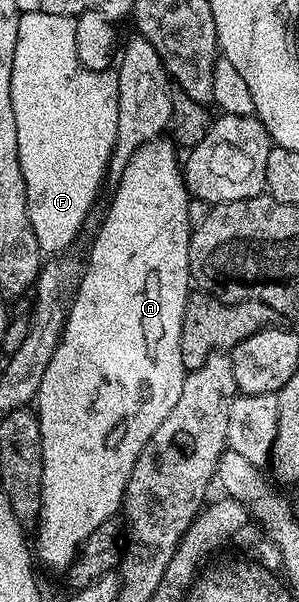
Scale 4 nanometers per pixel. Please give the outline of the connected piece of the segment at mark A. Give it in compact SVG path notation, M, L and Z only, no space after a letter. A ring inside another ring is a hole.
M158 138L151 140L148 144L143 144L133 154L133 158L129 158L129 162L125 166L125 170L121 174L121 178L114 185L115 193L111 196L111 205L107 208L107 213L103 216L103 221L99 224L99 233L95 236L95 241L91 244L91 257L86 257L85 267L83 269L83 279L79 281L79 289L75 292L75 298L71 301L71 308L67 311L67 321L63 327L63 336L59 340L57 350L53 354L53 358L49 362L49 367L45 370L45 378L41 378L41 386L39 387L39 395L37 397L37 415L39 425L41 426L41 454L43 455L43 473L41 474L41 510L37 527L39 527L39 552L37 548L37 556L44 560L51 568L60 568L66 570L70 568L71 563L75 561L79 555L79 547L85 542L85 538L89 538L89 534L93 534L93 530L97 530L97 526L101 526L107 520L112 519L122 509L123 495L125 494L125 486L129 482L129 474L133 474L133 462L137 462L137 454L141 454L141 450L145 450L145 442L149 442L149 438L153 438L153 434L157 431L157 426L161 426L161 422L165 422L165 418L169 415L169 410L173 410L173 406L177 406L177 398L181 398L181 386L185 369L181 362L181 322L183 321L183 308L187 305L187 298L193 288L191 278L191 267L189 266L189 246L191 245L192 226L189 220L189 204L192 197L187 191L187 183L183 180L183 168L181 167L181 156L177 151L177 145L174 139Z

